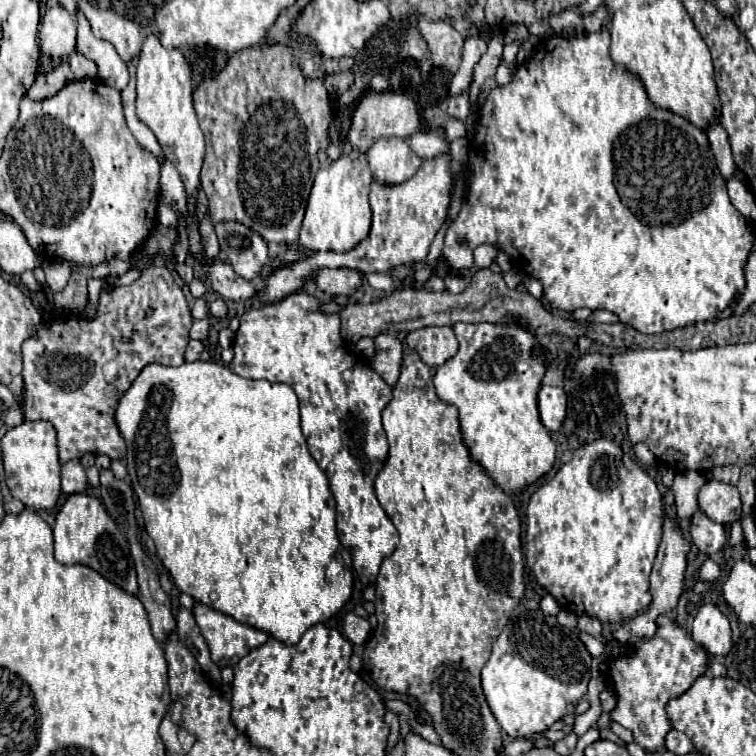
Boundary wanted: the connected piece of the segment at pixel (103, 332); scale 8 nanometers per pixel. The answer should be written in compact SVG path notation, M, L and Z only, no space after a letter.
M150 265L138 281L126 287L106 287L100 293L96 317L84 319L78 315L54 319L50 323L36 325L36 335L28 337L22 345L24 357L24 419L26 421L50 421L58 433L60 461L80 459L86 453L108 455L120 459L126 455L124 439L114 423L114 409L118 399L126 393L128 385L136 379L136 373L148 363L182 365L184 351L188 347L188 331L192 327L192 315L182 289L174 283L172 273L160 265Z

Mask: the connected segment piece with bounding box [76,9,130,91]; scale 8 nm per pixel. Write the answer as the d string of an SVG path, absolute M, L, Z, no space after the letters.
M80 9L76 11L76 21L78 21L76 53L84 55L86 59L90 59L90 61L94 61L98 65L98 77L108 87L124 91L124 87L128 85L128 79L130 79L126 63L118 57L116 49L108 41L96 39L92 35L90 21L84 17L84 13L80 13Z

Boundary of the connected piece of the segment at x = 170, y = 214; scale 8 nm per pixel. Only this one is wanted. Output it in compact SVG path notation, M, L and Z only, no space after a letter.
M159 204L158 220L162 225L166 227L174 227L178 223L178 216L169 206Z

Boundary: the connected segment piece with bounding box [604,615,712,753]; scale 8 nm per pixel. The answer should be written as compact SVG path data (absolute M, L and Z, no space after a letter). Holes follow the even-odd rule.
M660 615L656 619L656 627L658 629L654 637L648 637L648 641L630 643L628 651L614 657L604 673L608 689L616 695L616 707L610 713L612 721L630 729L634 735L634 743L638 743L646 753L664 751L664 739L672 729L672 723L668 721L666 713L668 701L684 695L694 685L694 681L708 671L712 661L708 651L698 645L690 637L688 629L678 625L676 619ZM638 721L644 721L648 725L652 737L644 737L638 731Z

